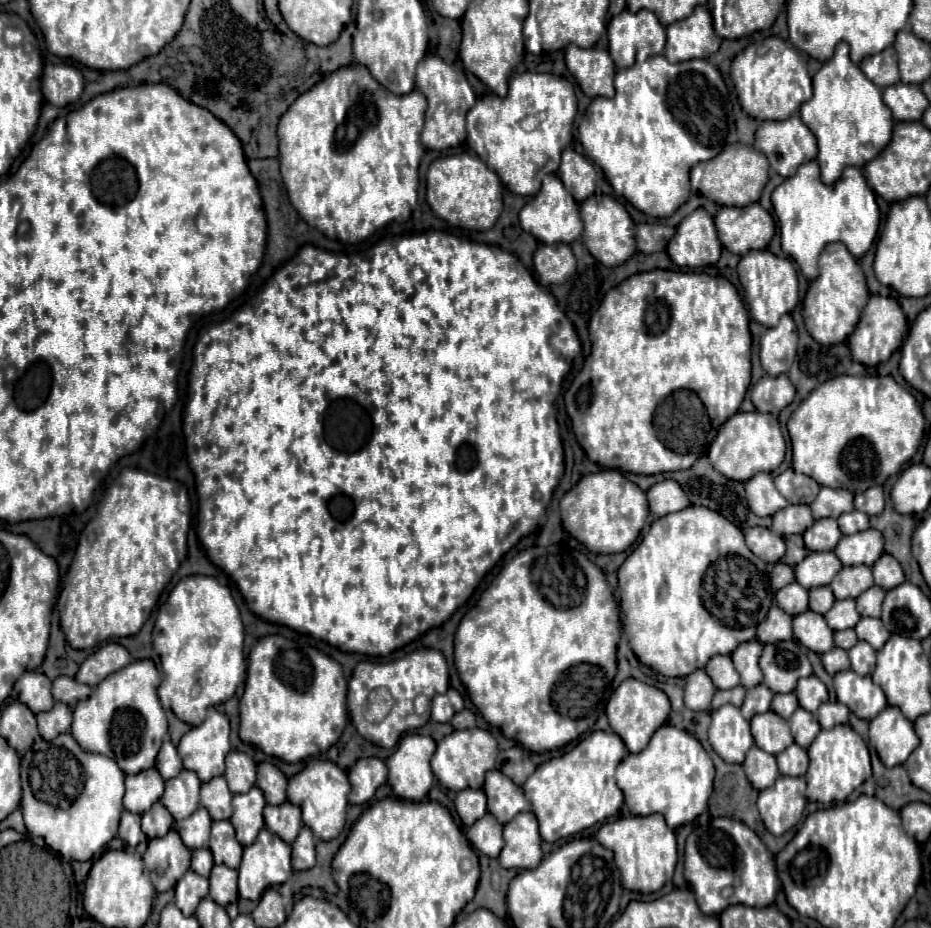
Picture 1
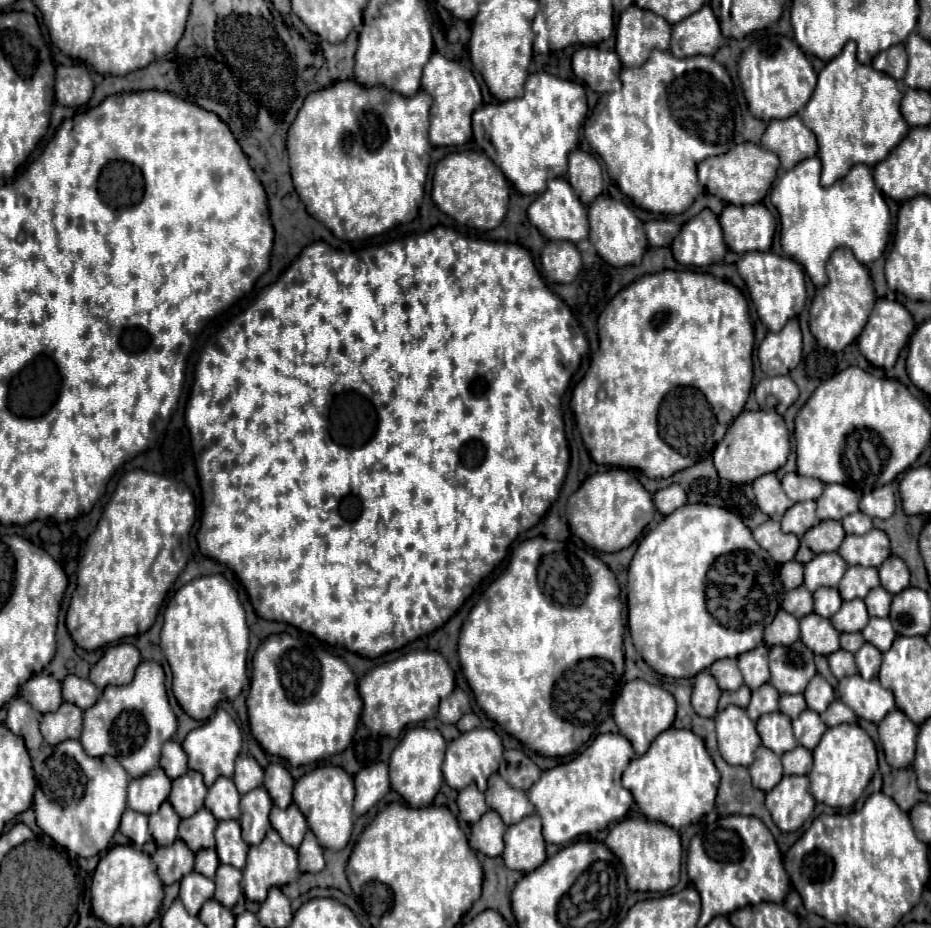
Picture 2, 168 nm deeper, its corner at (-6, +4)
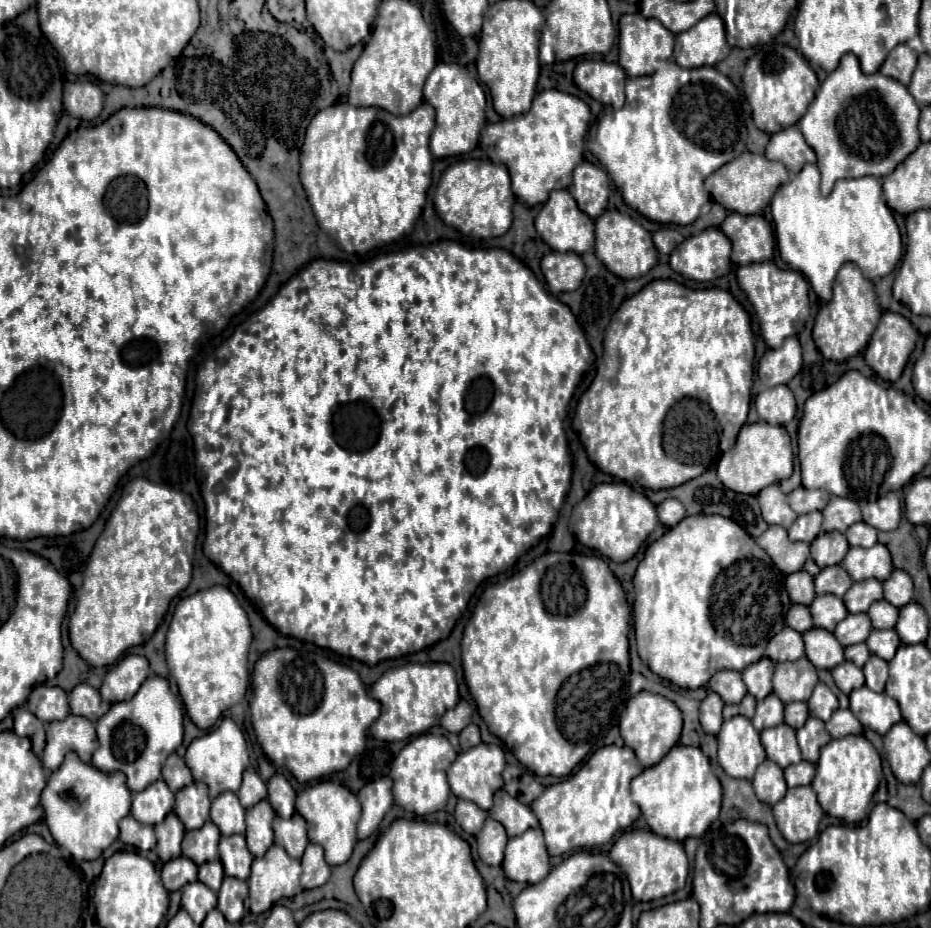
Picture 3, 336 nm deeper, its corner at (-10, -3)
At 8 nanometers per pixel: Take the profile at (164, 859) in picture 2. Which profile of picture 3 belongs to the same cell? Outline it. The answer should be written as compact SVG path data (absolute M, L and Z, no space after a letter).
M181 855L179 859L171 859L163 865L161 879L167 891L177 891L187 883L197 881L197 865L191 863L191 859Z

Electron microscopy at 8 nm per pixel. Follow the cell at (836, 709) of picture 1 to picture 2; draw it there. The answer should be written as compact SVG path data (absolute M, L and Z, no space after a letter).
M835 700L829 704L829 708L821 714L823 716L823 722L827 726L839 726L843 722L857 722L857 716L855 712L851 712L851 708L847 708L847 704L843 704L841 700Z

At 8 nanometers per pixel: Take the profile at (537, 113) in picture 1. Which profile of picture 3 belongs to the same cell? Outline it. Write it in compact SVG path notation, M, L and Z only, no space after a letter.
M545 89L535 95L527 113L487 123L481 149L493 163L503 163L511 175L513 193L527 205L545 203L553 189L571 185L573 169L583 161L583 139L589 127L589 105L569 93Z

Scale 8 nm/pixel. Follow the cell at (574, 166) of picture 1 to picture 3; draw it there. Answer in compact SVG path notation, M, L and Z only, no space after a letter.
M585 161L573 171L573 183L569 191L575 197L579 209L591 219L597 219L607 207L609 177L603 169Z

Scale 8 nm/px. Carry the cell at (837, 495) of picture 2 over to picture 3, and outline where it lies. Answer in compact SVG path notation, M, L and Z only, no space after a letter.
M831 497L827 507L823 509L823 531L841 531L861 521L861 509L853 499L847 497Z

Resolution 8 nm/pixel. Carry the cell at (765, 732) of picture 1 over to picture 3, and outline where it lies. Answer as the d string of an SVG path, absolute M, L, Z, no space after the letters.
M787 723L761 731L761 743L765 747L767 757L783 769L791 763L801 761L801 751L795 739L795 729L787 727Z

